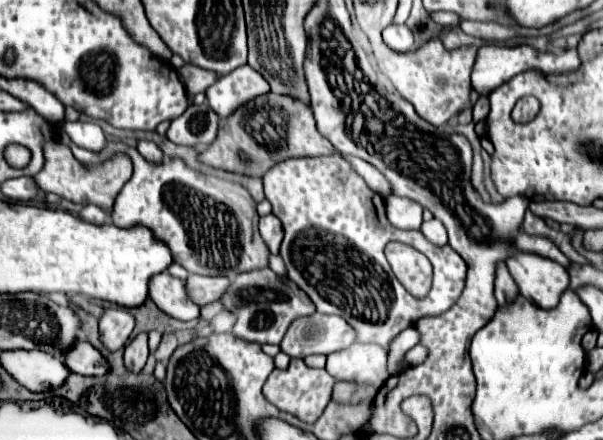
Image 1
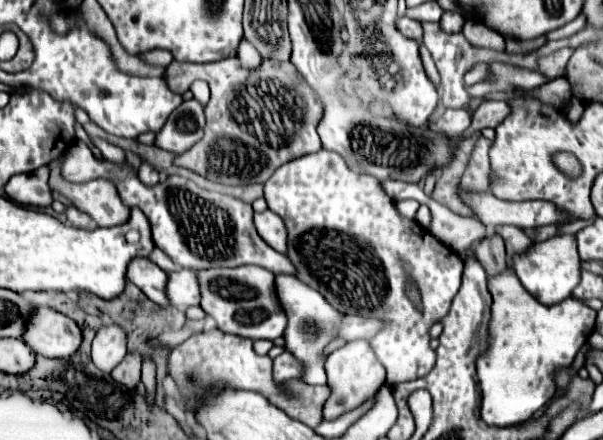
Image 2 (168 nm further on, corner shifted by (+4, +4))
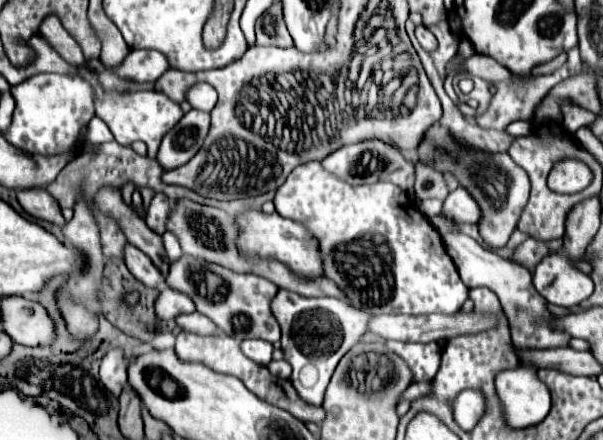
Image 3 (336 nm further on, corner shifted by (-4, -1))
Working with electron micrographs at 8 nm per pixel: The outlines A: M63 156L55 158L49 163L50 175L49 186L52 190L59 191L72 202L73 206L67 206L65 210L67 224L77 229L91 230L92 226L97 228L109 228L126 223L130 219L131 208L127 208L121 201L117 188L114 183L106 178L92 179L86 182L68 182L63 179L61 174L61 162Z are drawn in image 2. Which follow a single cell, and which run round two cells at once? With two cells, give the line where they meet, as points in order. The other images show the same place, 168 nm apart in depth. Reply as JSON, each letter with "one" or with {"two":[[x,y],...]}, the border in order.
{"A":{"two":[[73,206],[85,212],[94,222],[94,225]]}}

